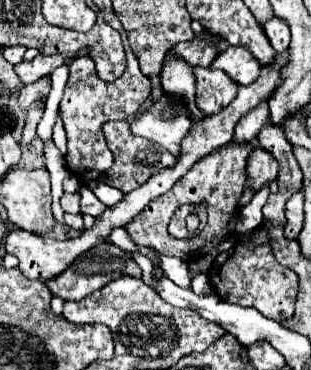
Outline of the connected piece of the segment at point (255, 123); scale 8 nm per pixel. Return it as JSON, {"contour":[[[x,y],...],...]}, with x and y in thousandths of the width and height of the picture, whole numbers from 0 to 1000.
{"contour":[[[836,281],[830,292],[817,292],[810,303],[785,308],[759,346],[752,346],[752,373],[746,384],[752,389],[810,389],[817,373],[830,368],[836,346],[868,324],[868,303],[862,303],[862,286],[855,281]]]}

